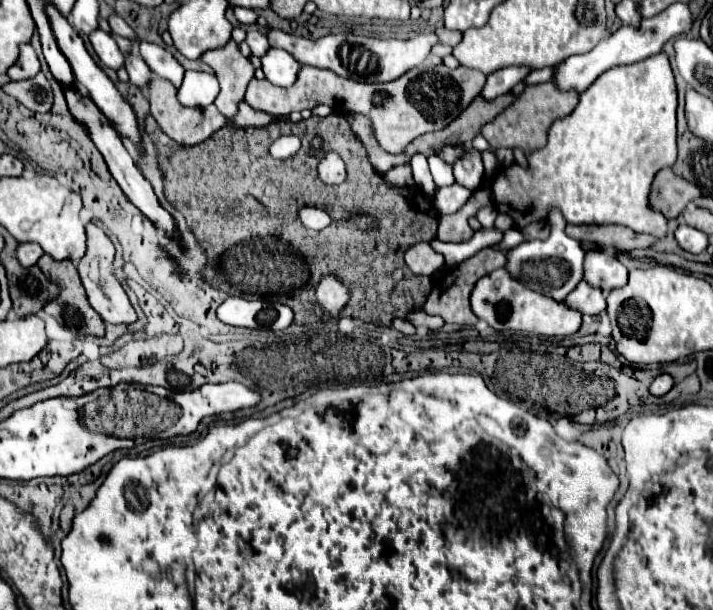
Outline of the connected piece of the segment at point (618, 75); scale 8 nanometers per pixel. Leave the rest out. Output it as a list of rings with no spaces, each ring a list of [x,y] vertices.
[[[665,53],[639,61],[639,65],[623,65],[623,69],[603,73],[603,77],[579,97],[579,105],[567,117],[551,123],[545,147],[527,153],[527,167],[511,163],[497,173],[491,187],[495,209],[511,215],[519,231],[529,223],[547,221],[549,213],[557,209],[571,225],[625,225],[637,233],[663,239],[667,235],[667,219],[651,207],[649,193],[655,175],[663,167],[671,167],[677,159],[675,111],[677,89]]]

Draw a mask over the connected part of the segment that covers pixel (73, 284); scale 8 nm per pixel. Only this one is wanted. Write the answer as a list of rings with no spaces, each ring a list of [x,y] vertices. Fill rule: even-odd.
[[[43,255],[37,261],[37,265],[59,287],[59,295],[45,305],[45,311],[49,315],[53,315],[61,325],[65,325],[69,329],[75,329],[81,335],[97,335],[97,337],[101,337],[105,333],[105,323],[99,317],[99,313],[95,313],[95,309],[91,309],[91,305],[87,301],[87,295],[85,295],[85,289],[83,289],[81,281],[79,281],[79,273],[77,273],[75,265],[71,261],[55,261],[51,255]]]

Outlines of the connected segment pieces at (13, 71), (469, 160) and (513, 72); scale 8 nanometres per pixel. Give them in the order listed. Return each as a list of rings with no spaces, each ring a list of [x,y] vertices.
[[[29,43],[19,45],[19,57],[17,61],[7,69],[9,79],[23,79],[23,77],[33,77],[35,73],[39,73],[39,59],[33,51],[33,47]]]
[[[465,147],[463,155],[453,163],[455,181],[467,189],[477,189],[483,181],[483,161],[481,153],[473,147]]]
[[[499,69],[499,73],[491,73],[491,77],[487,77],[485,87],[481,89],[481,97],[491,101],[499,95],[505,95],[507,91],[511,91],[513,85],[523,81],[525,75],[527,69]]]

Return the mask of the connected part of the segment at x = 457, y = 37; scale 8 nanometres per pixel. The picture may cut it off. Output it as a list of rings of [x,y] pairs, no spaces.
[[[441,27],[441,29],[437,29],[435,33],[437,33],[439,41],[441,41],[443,45],[449,45],[449,47],[455,47],[455,45],[461,41],[461,31],[451,31],[451,29]]]

